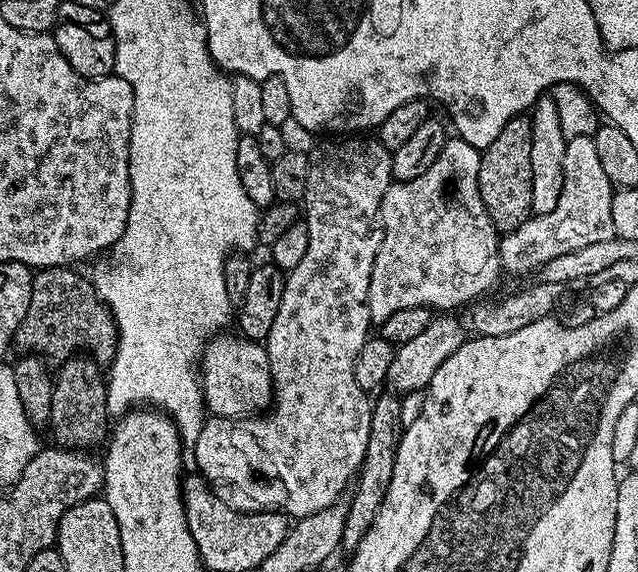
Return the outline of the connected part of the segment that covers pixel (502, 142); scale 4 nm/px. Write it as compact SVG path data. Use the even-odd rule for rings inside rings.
M519 116L508 120L504 128L500 128L500 136L488 144L488 148L481 151L480 176L478 177L478 187L480 196L486 205L488 216L492 224L499 232L509 232L515 230L521 222L531 217L532 210L532 171L531 171L531 145L532 145L532 124L530 118Z

